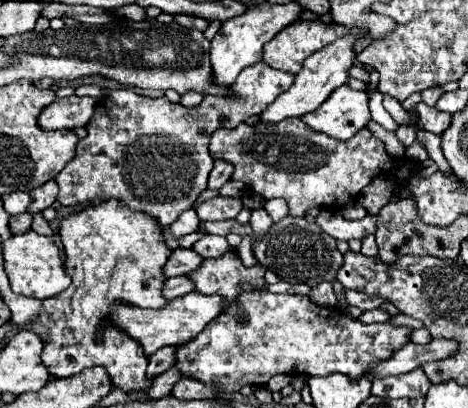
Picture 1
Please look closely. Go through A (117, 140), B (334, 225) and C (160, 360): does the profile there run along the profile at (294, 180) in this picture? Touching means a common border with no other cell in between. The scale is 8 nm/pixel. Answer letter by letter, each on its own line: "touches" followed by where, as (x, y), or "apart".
A: touches (215, 132)
B: touches (330, 208)
C: apart

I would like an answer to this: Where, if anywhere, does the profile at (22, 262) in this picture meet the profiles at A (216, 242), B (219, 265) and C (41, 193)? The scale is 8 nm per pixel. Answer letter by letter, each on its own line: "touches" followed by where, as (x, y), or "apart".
A: apart
B: apart
C: apart

